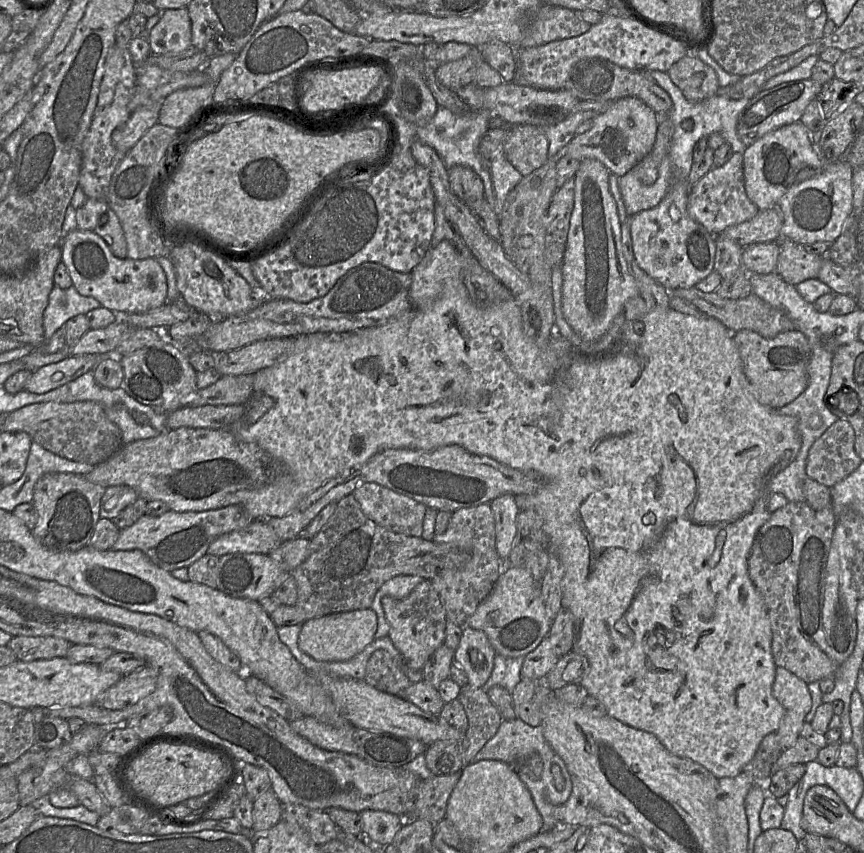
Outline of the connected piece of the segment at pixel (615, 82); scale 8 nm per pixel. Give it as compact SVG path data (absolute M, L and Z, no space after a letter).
M599 58L586 59L573 67L564 89L579 100L615 101L627 96L637 97L656 114L669 116L673 106L671 97L645 72L647 71L626 69Z

